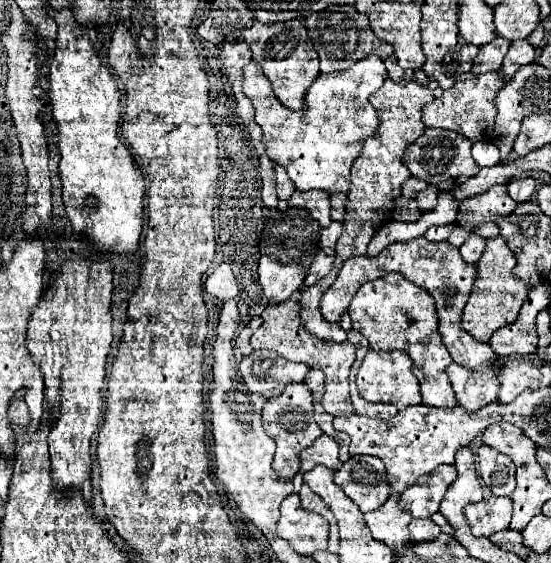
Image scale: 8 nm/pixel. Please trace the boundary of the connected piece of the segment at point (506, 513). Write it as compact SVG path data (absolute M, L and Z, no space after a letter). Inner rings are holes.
M489 495L489 500L483 499L479 503L465 508L471 532L477 537L489 538L493 533L509 527L513 511L513 501L509 497L495 497Z

